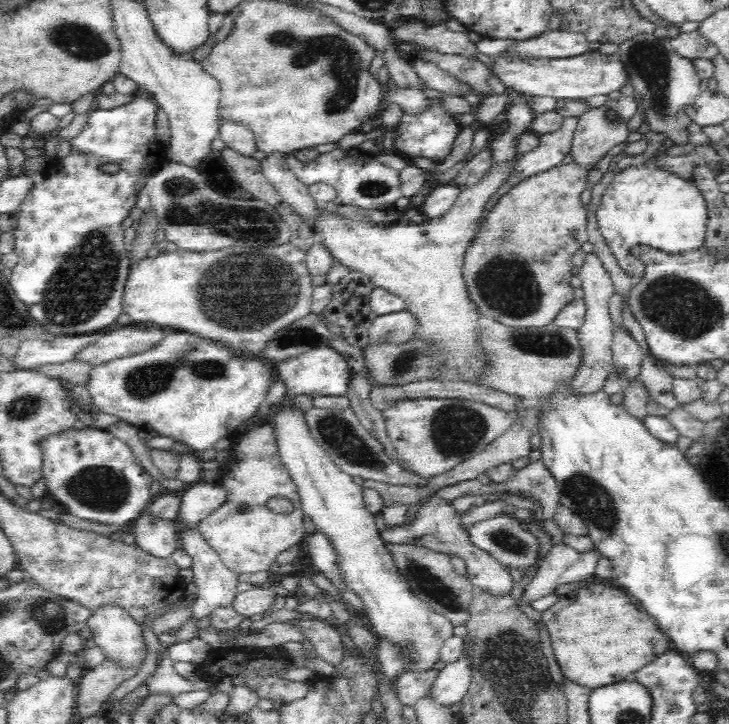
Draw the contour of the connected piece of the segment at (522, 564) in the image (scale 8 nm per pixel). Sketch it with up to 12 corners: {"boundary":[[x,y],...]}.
{"boundary":[[504,513],[474,523],[474,546],[508,571],[528,572],[538,538]]}

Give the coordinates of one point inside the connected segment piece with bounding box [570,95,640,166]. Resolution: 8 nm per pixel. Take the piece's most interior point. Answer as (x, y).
(598, 130)

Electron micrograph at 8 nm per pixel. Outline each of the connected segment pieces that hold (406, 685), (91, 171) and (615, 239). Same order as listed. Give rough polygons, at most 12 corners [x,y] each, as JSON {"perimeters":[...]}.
{"perimeters":[[[410,670],[393,682],[398,700],[413,706],[430,691],[438,670]],[[159,106],[90,113],[14,212],[9,283],[58,337],[109,330],[122,220],[169,161]],[[657,166],[616,170],[597,225],[634,285],[646,245],[705,244],[698,184]]]}

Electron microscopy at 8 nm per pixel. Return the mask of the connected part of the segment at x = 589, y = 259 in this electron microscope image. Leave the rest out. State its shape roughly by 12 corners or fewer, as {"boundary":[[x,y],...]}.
{"boundary":[[595,253],[578,276],[586,320],[577,331],[582,364],[571,386],[602,390],[613,368],[611,276]]}

